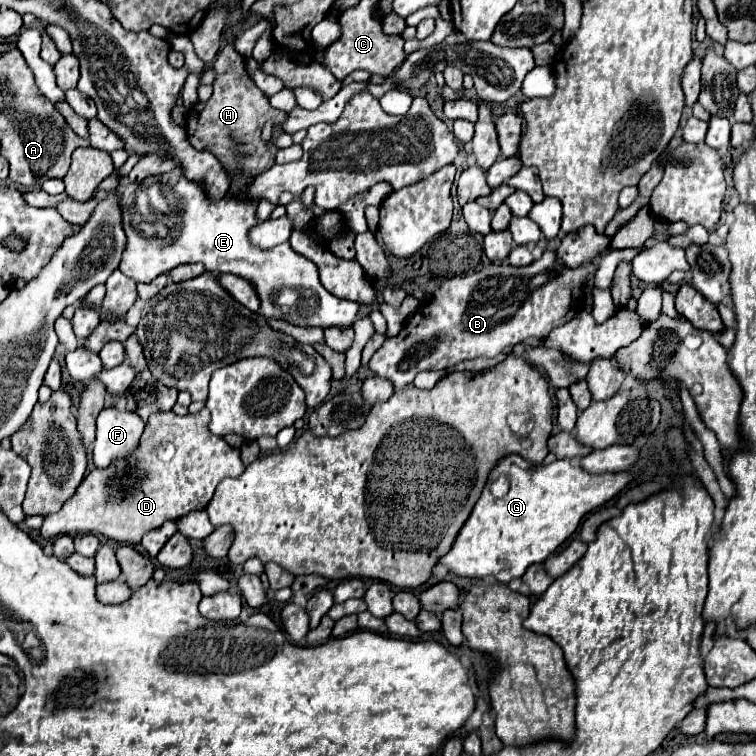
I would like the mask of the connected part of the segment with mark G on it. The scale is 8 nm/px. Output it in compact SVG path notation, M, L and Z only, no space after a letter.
M627 445L591 451L581 459L585 471L579 467L579 459L557 459L551 465L531 465L521 455L505 455L493 467L453 547L439 561L455 575L467 579L491 575L499 583L509 583L513 577L521 577L531 563L543 563L553 555L557 547L575 533L587 513L615 497L631 481L631 475L615 471L625 471L635 459L637 449Z

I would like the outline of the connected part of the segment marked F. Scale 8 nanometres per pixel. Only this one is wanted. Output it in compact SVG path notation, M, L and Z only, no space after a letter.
M103 409L97 417L97 439L93 443L93 463L99 469L105 469L113 463L113 459L127 459L137 447L139 439L143 435L145 423L139 419L139 415L131 411L119 413L117 409Z

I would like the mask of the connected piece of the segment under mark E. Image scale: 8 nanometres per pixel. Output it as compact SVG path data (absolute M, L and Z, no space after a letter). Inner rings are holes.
M173 169L169 173L149 177L141 185L135 187L151 187L159 185L163 193L169 197L169 207L171 211L167 213L155 213L157 217L149 221L135 221L133 223L133 213L127 213L127 205L131 205L131 185L129 187L119 187L117 193L121 197L121 211L123 211L123 229L127 235L127 245L123 251L123 259L119 269L135 279L137 283L143 281L153 281L157 275L167 273L183 263L203 263L207 271L215 273L233 273L243 279L249 279L255 283L261 299L261 315L269 319L285 319L293 325L299 327L351 327L353 321L359 315L361 305L355 301L339 299L331 295L321 279L319 279L319 267L295 253L289 243L273 247L269 251L261 251L251 245L247 239L247 231L259 223L255 217L257 203L255 201L245 201L233 195L227 195L219 203L207 203L203 199L203 187L199 183L191 183L189 179L183 179L183 173L179 169ZM149 227L165 227L165 237L161 235L151 235L149 237Z

